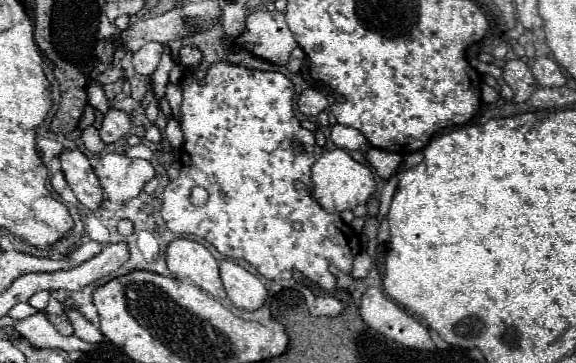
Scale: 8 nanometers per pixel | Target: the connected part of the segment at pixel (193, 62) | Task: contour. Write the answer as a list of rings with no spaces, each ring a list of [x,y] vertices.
[[[184,46],[184,48],[180,50],[180,58],[178,58],[178,62],[180,62],[184,68],[198,68],[200,60],[202,60],[202,52],[200,52],[198,48]]]

